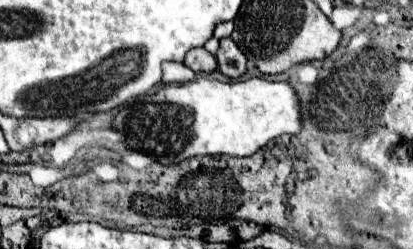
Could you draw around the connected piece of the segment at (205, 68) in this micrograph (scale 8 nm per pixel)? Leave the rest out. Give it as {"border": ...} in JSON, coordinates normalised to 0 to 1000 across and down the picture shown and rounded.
{"border":[[[467,193],[458,201],[458,217],[448,225],[448,265],[458,265],[467,289],[477,297],[506,297],[516,281],[525,281],[525,241],[511,209],[501,209],[496,193]]]}

